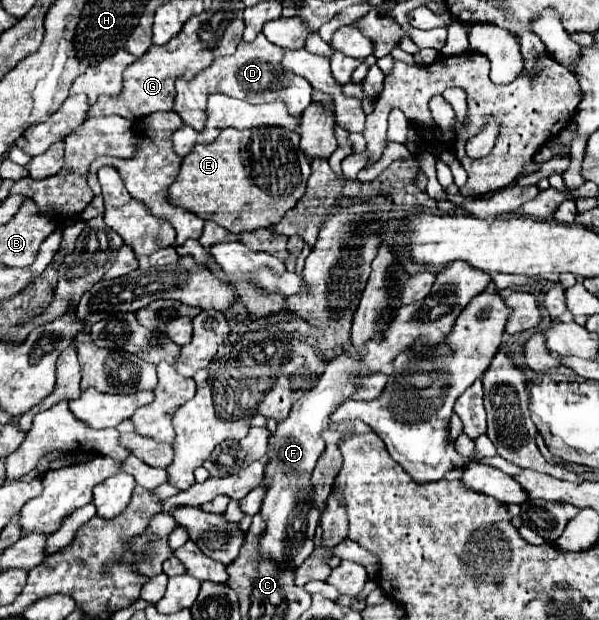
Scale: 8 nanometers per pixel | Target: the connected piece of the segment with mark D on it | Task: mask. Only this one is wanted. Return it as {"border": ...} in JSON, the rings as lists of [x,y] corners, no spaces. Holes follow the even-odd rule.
{"border":[[[259,33],[259,37],[255,37],[255,41],[251,41],[251,43],[241,41],[233,55],[225,55],[225,57],[215,59],[209,67],[199,71],[191,81],[183,81],[183,79],[175,81],[177,95],[175,95],[173,111],[179,113],[183,123],[191,125],[193,129],[203,129],[205,127],[207,95],[209,93],[225,93],[229,97],[245,99],[249,103],[271,101],[273,97],[279,95],[281,101],[285,101],[285,105],[289,105],[289,113],[301,115],[305,111],[305,107],[311,103],[313,87],[303,77],[297,77],[293,73],[285,73],[285,69],[281,69],[281,53],[283,53],[283,49],[269,43],[263,33]],[[277,65],[279,65],[279,75],[275,75]]]}

